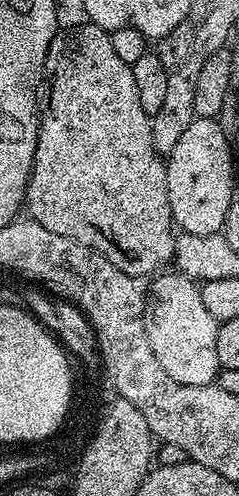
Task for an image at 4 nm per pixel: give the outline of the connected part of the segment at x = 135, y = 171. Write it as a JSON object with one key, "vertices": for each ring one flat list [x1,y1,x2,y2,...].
{"vertices":[[81,21,77,27,61,30,52,38,42,83,45,88,52,87,52,92,40,105,38,145,24,194,27,214,38,225,50,229,50,233,70,237,102,253,106,261,118,265,127,275,151,276,167,268,164,266,173,262,176,253,172,210,168,204,168,168,154,149,152,121,142,109,142,101,138,101,132,65,117,56,109,32]]}

